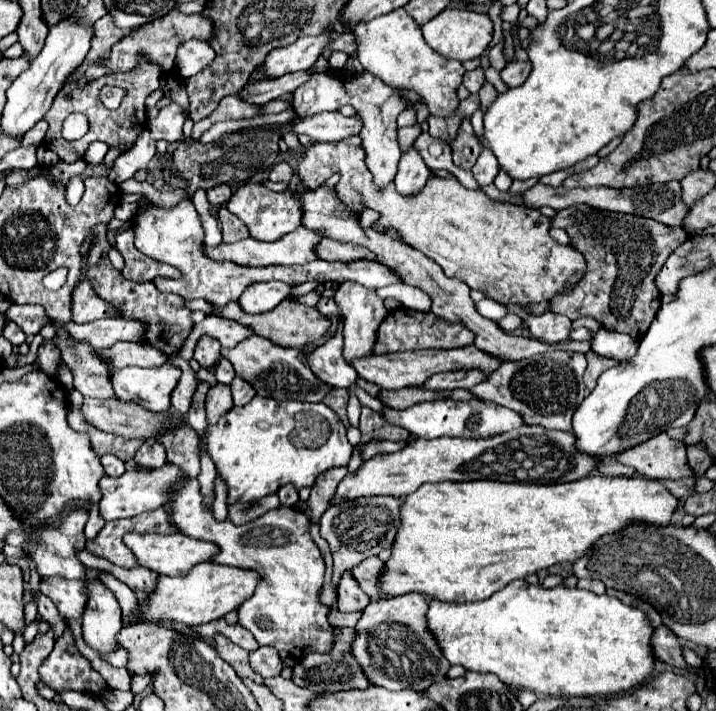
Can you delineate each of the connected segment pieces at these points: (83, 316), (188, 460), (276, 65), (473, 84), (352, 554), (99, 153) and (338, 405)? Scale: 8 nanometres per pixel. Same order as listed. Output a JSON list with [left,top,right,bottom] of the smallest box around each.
[[72,280,116,322],[158,426,200,478],[260,32,336,80],[462,68,484,94],[320,496,400,588],[84,142,108,164],[323,388,348,413]]

